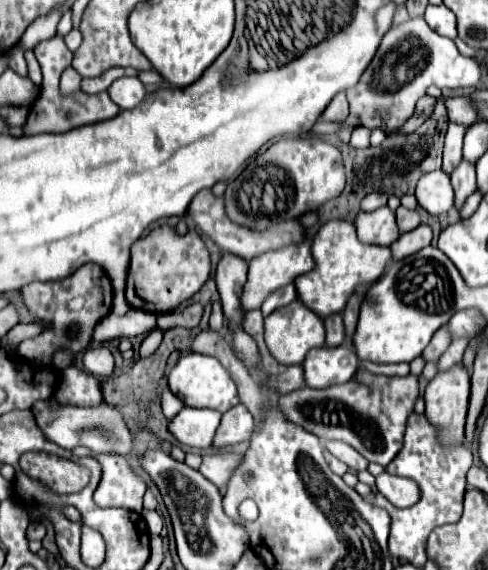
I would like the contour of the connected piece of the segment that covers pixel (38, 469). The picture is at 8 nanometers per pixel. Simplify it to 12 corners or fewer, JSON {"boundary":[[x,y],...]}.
{"boundary":[[23,453],[19,467],[57,495],[81,491],[87,467],[53,453]]}

